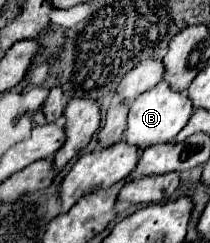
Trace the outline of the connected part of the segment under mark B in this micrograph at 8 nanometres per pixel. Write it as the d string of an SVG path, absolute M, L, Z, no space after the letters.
M165 81L157 83L157 87L145 91L145 95L139 95L131 107L129 107L129 117L127 117L127 129L123 141L127 145L137 147L139 151L151 147L151 145L161 145L169 143L175 139L175 135L185 127L193 113L193 107L187 101L185 93L175 93Z

